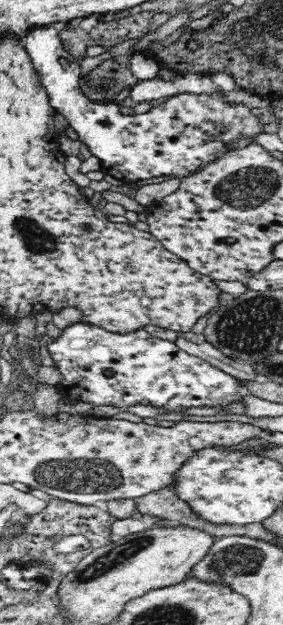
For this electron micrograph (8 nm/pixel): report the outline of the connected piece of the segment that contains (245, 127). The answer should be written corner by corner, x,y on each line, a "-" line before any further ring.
50,25
32,27
20,39
31,58
34,70
40,77
42,86
47,90
49,103
59,114
65,116
72,130
78,133
79,141
90,149
90,153
94,157
100,159
101,171
106,175
123,180
124,183
170,175
174,175
175,178
186,178
196,174
210,162
216,162
218,157
224,156
228,152
228,144
240,139
242,139
242,145
256,144
254,136
262,133
263,128
261,128
258,117
252,115
250,109
244,105
228,105
222,99
224,92
219,89
214,94
180,93
169,97
167,101
146,113
134,115
120,113
116,101
90,102
79,87
80,62
64,48
59,37
58,27

